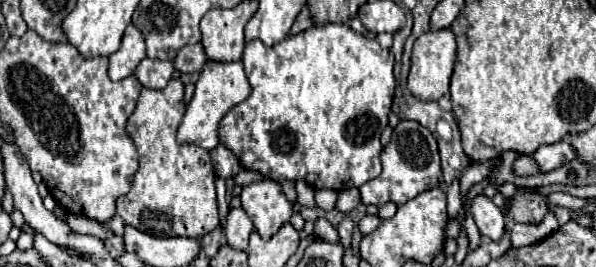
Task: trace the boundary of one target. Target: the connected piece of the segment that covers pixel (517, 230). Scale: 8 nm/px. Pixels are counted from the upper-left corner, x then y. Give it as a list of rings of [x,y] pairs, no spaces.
[[[553,213],[547,215],[547,219],[543,219],[543,223],[539,223],[539,227],[527,227],[527,225],[517,223],[511,227],[511,247],[519,249],[519,247],[539,243],[539,241],[547,239],[557,229],[559,229],[559,223]]]

